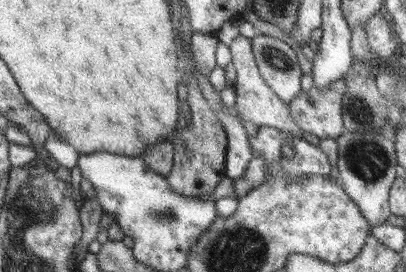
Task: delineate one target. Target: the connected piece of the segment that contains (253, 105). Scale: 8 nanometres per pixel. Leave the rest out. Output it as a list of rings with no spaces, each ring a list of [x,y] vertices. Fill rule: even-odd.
[[[237,36],[229,46],[232,53],[232,65],[236,71],[236,81],[233,88],[236,90],[236,105],[238,110],[239,121],[246,127],[249,137],[256,136],[261,127],[272,127],[277,131],[288,133],[298,138],[303,137],[302,129],[296,124],[294,118],[290,115],[289,104],[284,103],[270,87],[268,83],[262,79],[262,75],[255,62],[252,49],[252,40],[248,37]]]

